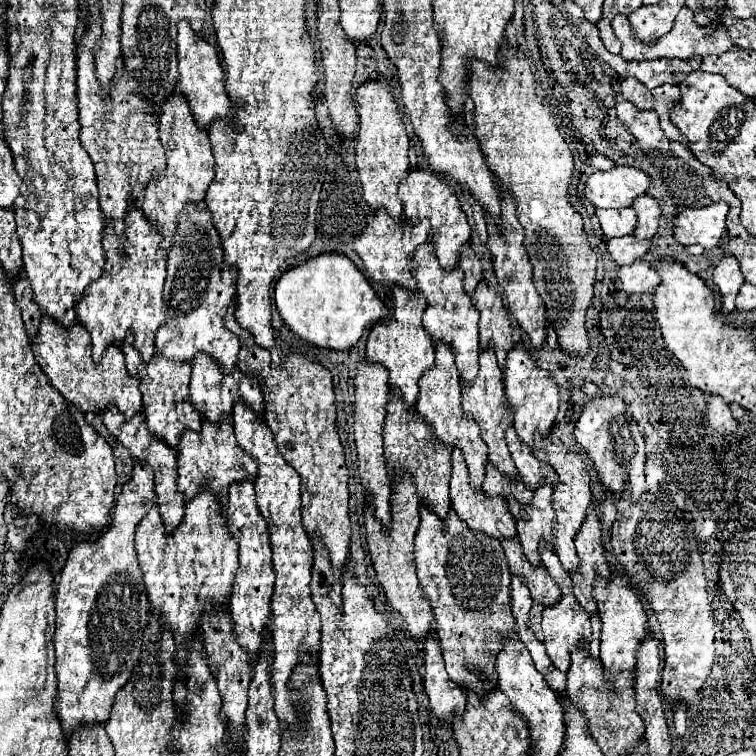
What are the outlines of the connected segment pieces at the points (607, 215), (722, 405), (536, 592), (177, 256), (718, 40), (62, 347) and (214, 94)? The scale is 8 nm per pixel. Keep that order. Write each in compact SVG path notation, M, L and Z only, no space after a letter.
M597 209L597 217L605 237L623 237L635 231L635 209Z
M709 395L707 397L707 419L713 429L721 431L723 435L733 435L737 433L737 419L733 417L729 405L723 401L719 395Z
M503 539L501 541L507 561L509 561L509 569L511 573L519 575L523 579L523 583L529 587L531 597L535 603L541 605L557 605L559 597L561 597L561 589L559 585L555 585L555 581L551 579L551 575L547 573L547 569L541 565L539 569L535 569L527 557L523 557L523 547L519 545L519 539Z
M195 201L179 213L179 227L175 229L167 257L167 279L163 291L167 321L157 331L157 349L175 361L193 361L197 351L203 351L211 355L225 373L229 373L237 363L239 337L223 325L223 317L235 297L237 273L223 265L223 247L205 201Z
M683 7L673 23L673 29L663 35L659 41L655 41L655 45L643 45L641 41L635 41L635 35L631 33L631 25L629 25L629 19L625 15L617 15L611 23L615 35L619 37L619 41L623 43L623 49L621 49L621 57L627 59L627 61L643 61L643 59L659 59L659 57L677 57L677 59L691 59L693 55L721 55L729 49L733 49L733 41L727 33L727 27L719 21L719 25L707 25L707 27L701 27L697 25L695 21L695 13L691 13L691 9Z
M41 315L39 333L33 337L33 355L41 369L47 373L51 385L59 389L59 393L69 401L75 403L83 413L97 413L103 411L107 405L121 405L121 411L127 419L141 411L141 393L139 381L127 375L125 357L119 345L111 345L99 363L91 357L91 343L89 333L83 329L79 321L71 327L61 327L55 319Z
M189 21L179 23L179 35L177 35L177 45L179 45L179 87L183 89L183 95L189 101L189 107L195 115L195 121L201 127L209 127L215 119L221 119L229 113L231 103L225 93L225 73L219 65L219 57L213 45L209 45L201 35L197 35Z

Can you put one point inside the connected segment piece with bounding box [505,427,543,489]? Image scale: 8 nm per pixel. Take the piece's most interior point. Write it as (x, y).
(529, 468)

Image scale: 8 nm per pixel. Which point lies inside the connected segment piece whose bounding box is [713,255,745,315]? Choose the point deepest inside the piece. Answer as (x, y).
(727, 275)

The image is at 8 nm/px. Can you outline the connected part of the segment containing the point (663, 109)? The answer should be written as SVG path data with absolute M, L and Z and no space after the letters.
M627 77L621 83L621 95L623 95L623 99L631 101L637 109L657 111L665 137L669 141L679 141L679 143L687 145L687 139L675 129L675 125L669 119L671 105L675 105L675 101L679 101L679 89L675 85L661 85L657 89L647 89L641 81Z

